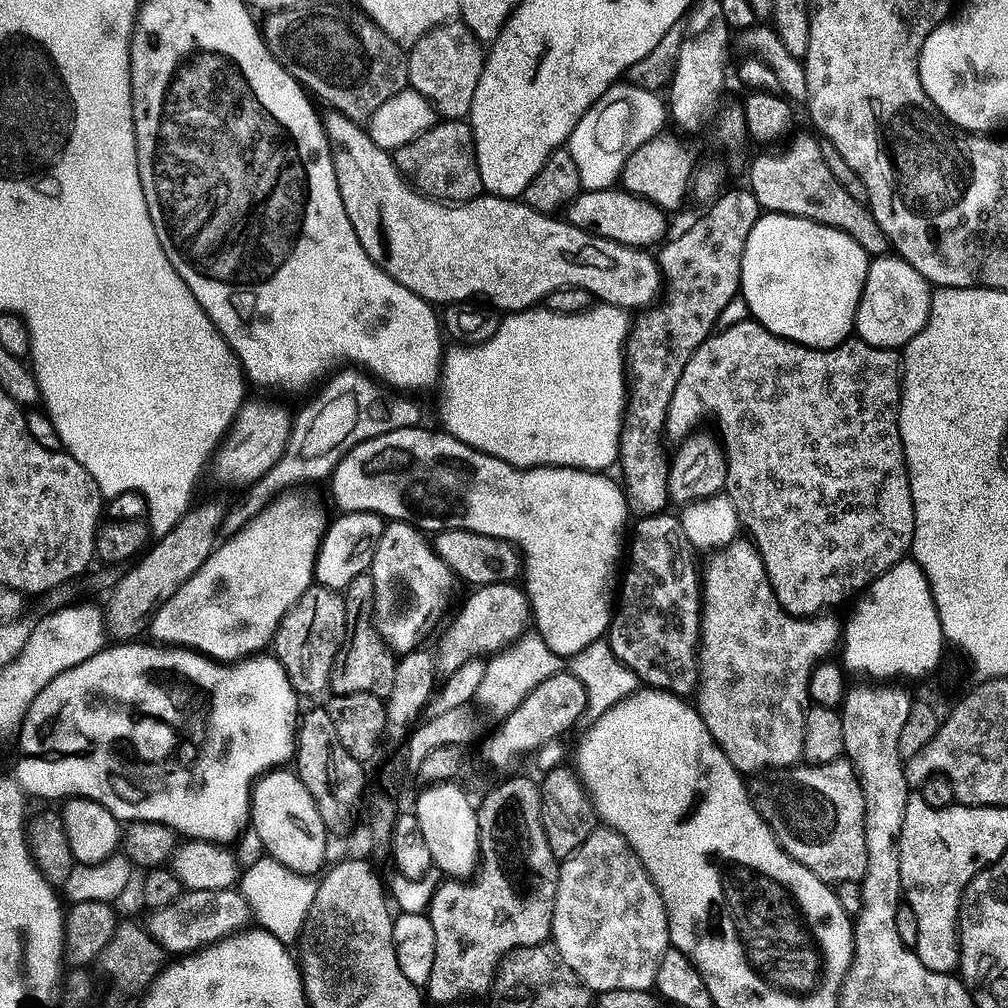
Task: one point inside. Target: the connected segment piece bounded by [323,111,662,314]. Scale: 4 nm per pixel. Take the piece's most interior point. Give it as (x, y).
(504, 250)

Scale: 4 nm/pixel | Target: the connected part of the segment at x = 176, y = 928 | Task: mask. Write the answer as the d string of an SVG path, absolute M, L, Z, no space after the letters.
M239 890L227 892L190 892L174 902L174 906L166 906L162 910L152 912L146 920L148 933L164 947L165 953L173 957L183 958L201 952L204 948L212 948L239 935L253 923L251 906Z

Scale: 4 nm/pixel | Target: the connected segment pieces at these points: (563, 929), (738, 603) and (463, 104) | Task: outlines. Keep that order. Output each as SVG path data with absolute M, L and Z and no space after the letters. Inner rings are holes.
M607 826L593 830L580 849L560 865L560 881L552 912L554 947L560 956L578 974L578 978L594 994L614 990L653 991L656 987L658 966L670 947L668 915L648 872L632 853L622 834Z
M738 538L729 548L720 549L709 560L712 561L709 562L708 569L705 567L702 572L702 619L700 621L702 647L700 649L700 683L698 685L698 697L700 696L698 711L700 717L704 720L704 725L709 728L714 743L724 752L726 758L740 774L746 774L746 772L764 774L769 770L779 770L799 765L804 759L804 718L806 705L810 700L809 684L812 680L812 672L818 664L827 661L832 656L830 654L835 648L837 651L838 645L842 640L841 621L839 624L832 617L832 614L821 614L811 618L789 616L781 608L778 598L770 586L764 559L760 557L760 552L751 539Z
M463 22L446 23L422 37L408 52L410 88L431 102L445 121L463 121L471 113L474 94L486 63L486 48Z

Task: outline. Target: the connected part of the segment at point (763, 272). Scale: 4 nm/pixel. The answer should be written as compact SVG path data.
M775 214L761 215L760 220L754 226L754 230L750 234L750 238L746 242L746 254L742 262L742 278L740 279L740 291L742 298L748 304L748 310L751 319L757 324L761 324L766 330L770 330L779 336L782 340L792 340L795 344L803 344L806 348L837 348L839 344L844 343L856 331L856 315L858 314L858 306L862 302L862 294L866 286L866 278L868 277L868 266L870 257L866 250L862 250L862 246L858 246L858 242L854 242L854 238L847 236L845 232L839 232L833 228L827 228L821 224L815 224L809 220L803 220L797 216L778 216Z

